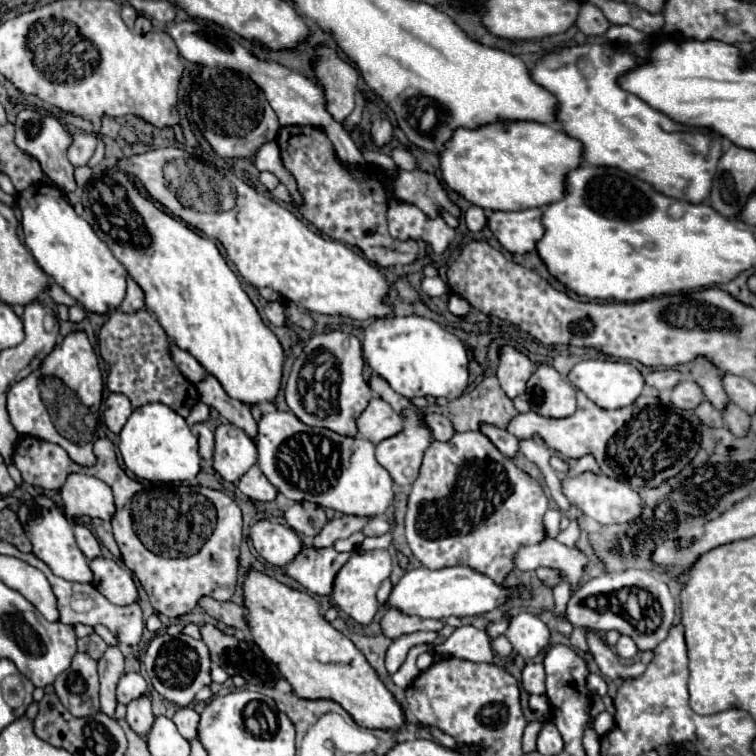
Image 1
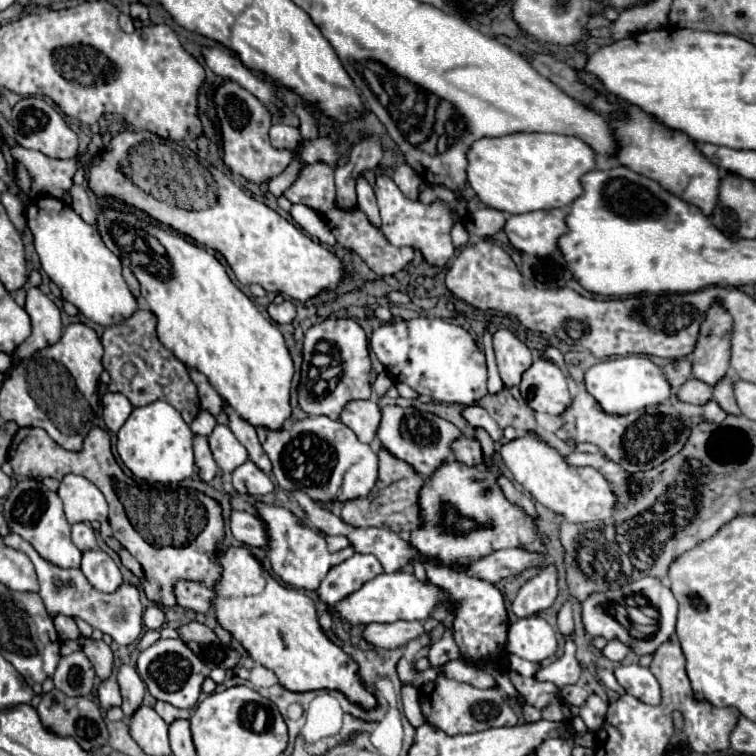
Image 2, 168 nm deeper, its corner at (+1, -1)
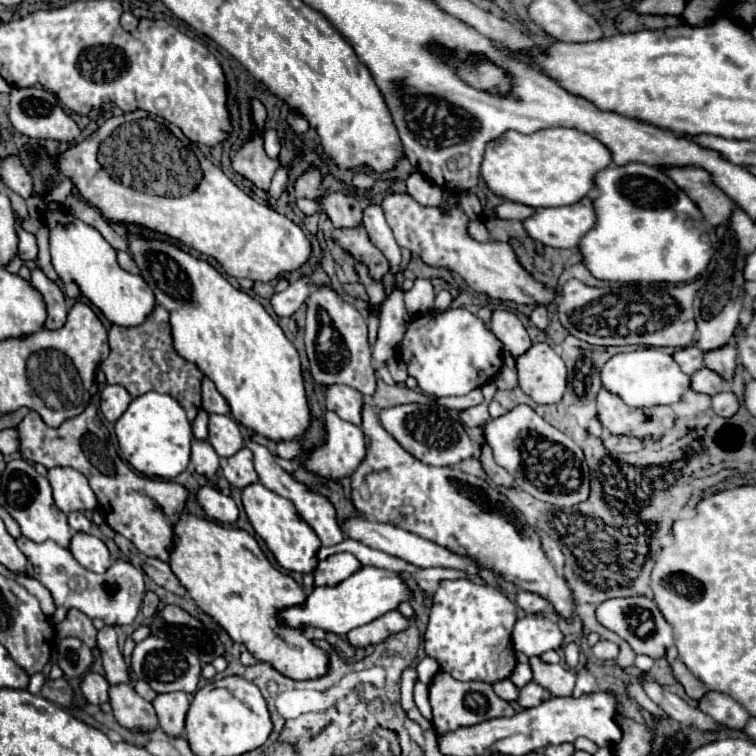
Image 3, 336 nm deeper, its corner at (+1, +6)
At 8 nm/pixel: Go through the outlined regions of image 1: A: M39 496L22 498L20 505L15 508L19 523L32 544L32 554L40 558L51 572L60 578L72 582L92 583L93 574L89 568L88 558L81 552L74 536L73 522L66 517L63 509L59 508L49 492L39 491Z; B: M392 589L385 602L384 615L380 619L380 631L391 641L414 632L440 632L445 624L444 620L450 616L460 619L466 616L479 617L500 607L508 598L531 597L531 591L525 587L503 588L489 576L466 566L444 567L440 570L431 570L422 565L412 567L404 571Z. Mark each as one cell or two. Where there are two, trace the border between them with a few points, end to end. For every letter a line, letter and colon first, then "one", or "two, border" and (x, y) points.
A: one
B: two, border (385, 609), (395, 607), (408, 615), (436, 618), (443, 621)

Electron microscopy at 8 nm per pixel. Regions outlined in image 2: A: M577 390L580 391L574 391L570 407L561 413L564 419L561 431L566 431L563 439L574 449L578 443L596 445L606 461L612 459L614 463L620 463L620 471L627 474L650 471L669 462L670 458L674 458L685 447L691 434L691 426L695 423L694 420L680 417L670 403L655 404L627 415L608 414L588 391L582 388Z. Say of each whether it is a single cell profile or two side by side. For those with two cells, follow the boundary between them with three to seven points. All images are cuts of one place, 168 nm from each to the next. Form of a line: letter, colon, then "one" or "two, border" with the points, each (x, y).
A: one

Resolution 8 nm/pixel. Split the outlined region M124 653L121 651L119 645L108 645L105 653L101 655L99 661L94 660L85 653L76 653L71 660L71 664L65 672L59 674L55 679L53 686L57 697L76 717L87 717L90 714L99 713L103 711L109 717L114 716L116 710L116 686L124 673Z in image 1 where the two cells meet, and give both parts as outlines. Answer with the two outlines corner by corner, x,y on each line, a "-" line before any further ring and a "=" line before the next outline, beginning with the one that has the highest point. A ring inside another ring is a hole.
108,645
101,655
98,665
98,680
100,682
100,711
109,717
114,716
116,710
116,686
124,673
124,653
119,645
=
76,653
65,672
53,684
57,697
76,717
100,711
100,682
97,661
89,654

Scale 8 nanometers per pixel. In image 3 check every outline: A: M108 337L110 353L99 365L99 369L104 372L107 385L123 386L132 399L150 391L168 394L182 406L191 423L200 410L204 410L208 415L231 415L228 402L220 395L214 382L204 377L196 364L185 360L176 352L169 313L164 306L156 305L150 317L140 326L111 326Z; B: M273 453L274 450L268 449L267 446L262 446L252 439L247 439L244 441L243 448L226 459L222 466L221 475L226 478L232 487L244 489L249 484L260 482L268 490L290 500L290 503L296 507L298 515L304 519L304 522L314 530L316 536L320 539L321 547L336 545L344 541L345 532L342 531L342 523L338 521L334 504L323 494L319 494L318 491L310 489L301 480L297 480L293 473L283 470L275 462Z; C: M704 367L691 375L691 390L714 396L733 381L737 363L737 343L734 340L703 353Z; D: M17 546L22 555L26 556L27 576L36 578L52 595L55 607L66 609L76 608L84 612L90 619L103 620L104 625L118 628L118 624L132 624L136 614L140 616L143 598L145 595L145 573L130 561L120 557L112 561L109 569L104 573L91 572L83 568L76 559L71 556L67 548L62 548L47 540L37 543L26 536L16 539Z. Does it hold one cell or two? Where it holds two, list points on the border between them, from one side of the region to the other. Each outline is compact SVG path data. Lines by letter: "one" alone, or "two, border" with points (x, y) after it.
A: two, border (205, 377), (200, 384), (201, 409)
B: two, border (244, 446), (251, 452), (253, 465), (259, 481)
C: two, border (704, 367), (713, 369), (728, 383)
D: one

